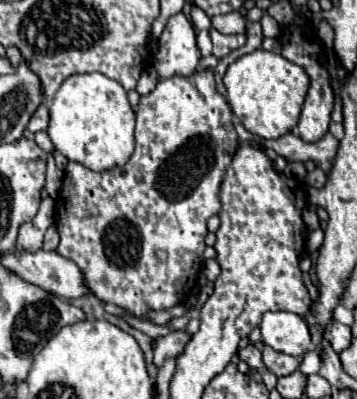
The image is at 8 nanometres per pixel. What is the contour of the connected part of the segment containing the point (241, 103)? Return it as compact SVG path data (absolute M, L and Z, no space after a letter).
M255 50L241 56L227 68L223 84L227 88L227 102L241 124L251 134L271 140L291 132L297 126L301 106L309 90L309 76L301 66L289 62L277 52Z

